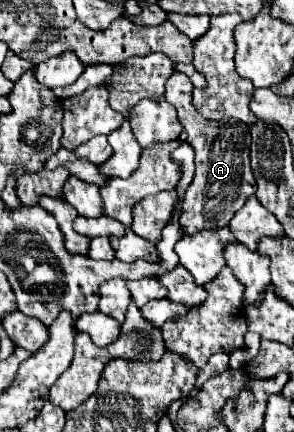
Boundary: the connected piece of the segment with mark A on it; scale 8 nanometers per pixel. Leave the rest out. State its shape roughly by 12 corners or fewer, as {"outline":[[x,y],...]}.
{"outline":[[173,72],[165,98],[195,150],[183,236],[221,230],[257,192],[249,126],[207,120]]}

